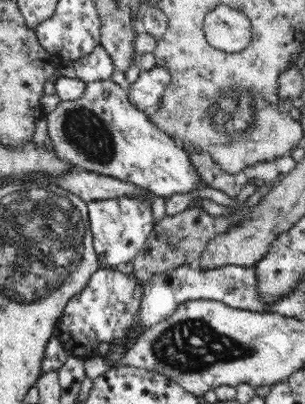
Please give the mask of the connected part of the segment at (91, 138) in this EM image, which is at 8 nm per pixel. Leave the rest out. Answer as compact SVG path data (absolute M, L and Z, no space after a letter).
M97 80L86 84L79 99L61 100L46 117L48 147L55 150L57 157L69 162L72 167L131 182L139 188L151 191L156 197L168 198L175 193L187 193L202 187L199 174L181 144L157 128L143 110L129 101L127 89L111 80Z

